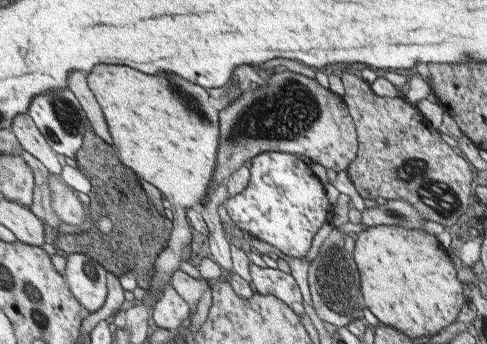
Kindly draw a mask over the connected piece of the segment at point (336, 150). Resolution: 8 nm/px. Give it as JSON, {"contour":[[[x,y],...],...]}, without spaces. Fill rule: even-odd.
{"contour":[[[290,71],[272,75],[266,85],[258,86],[254,90],[247,90],[235,101],[225,103],[225,110],[221,112],[221,138],[218,154],[217,172],[211,187],[216,188],[225,183],[241,167],[243,162],[252,162],[255,157],[267,152],[285,152],[288,154],[304,155],[324,168],[331,168],[336,173],[345,171],[349,162],[355,158],[357,152],[357,134],[353,119],[349,118],[341,96],[325,90],[317,80],[303,74]]]}

